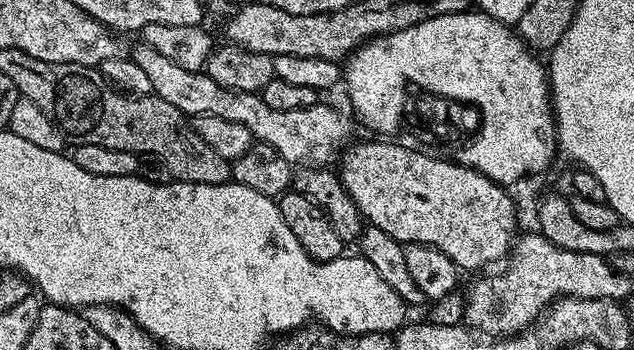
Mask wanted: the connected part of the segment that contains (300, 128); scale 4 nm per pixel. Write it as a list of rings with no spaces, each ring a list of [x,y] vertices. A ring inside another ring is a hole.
[[[136,44],[129,50],[129,57],[141,64],[159,98],[169,100],[173,108],[188,116],[208,114],[221,116],[224,120],[237,120],[237,124],[245,124],[245,128],[249,128],[255,142],[269,144],[269,148],[277,151],[286,162],[300,167],[326,167],[334,163],[348,141],[346,138],[351,134],[351,126],[343,119],[342,112],[331,106],[316,104],[309,108],[296,108],[294,112],[277,112],[271,110],[259,94],[221,88],[221,84],[217,84],[217,80],[213,80],[207,73],[189,72],[189,68],[180,68],[154,48]]]

